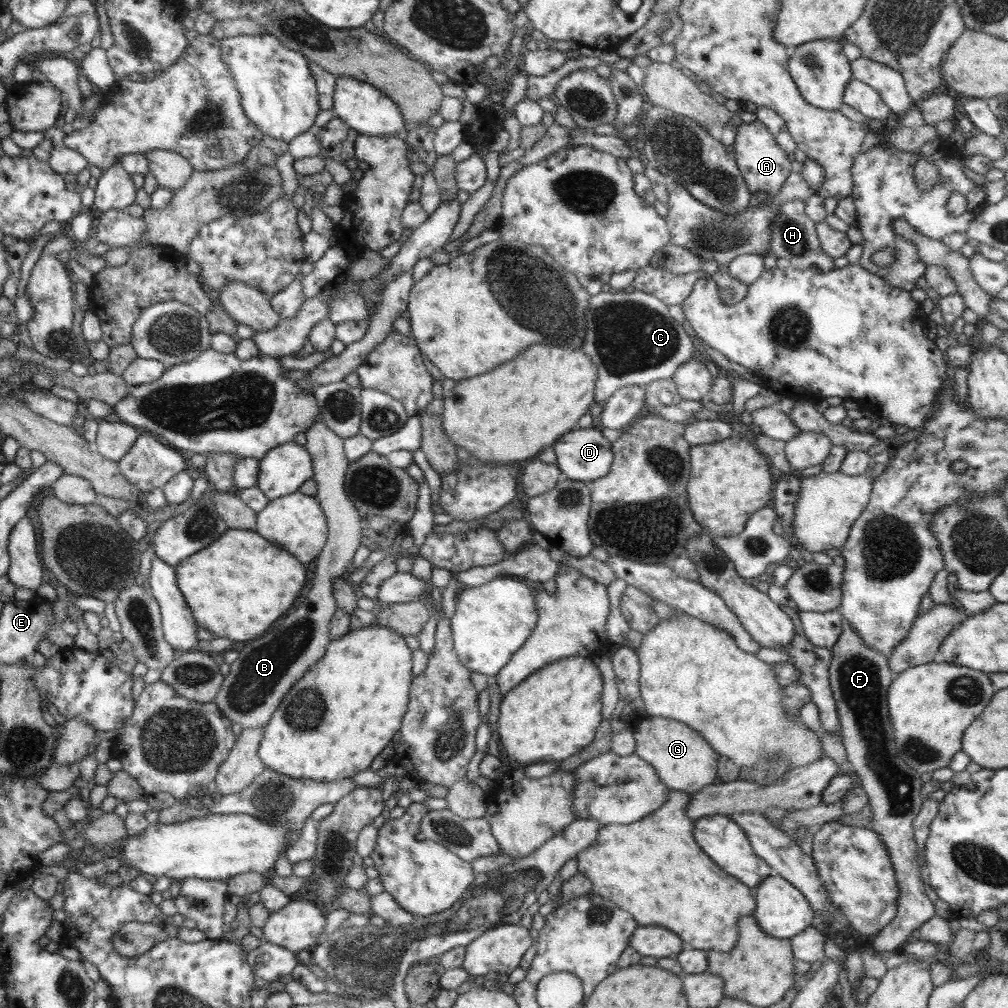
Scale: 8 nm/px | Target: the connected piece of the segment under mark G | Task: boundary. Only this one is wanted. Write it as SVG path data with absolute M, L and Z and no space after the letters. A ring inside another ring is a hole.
M646 717L632 730L635 754L656 769L660 780L672 790L691 795L699 788L715 784L719 754L703 736L679 720L664 717Z

